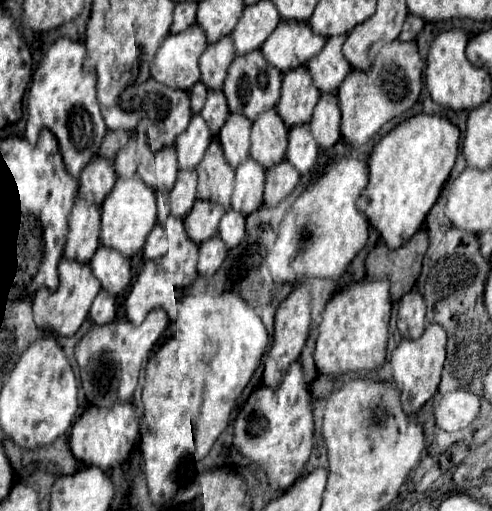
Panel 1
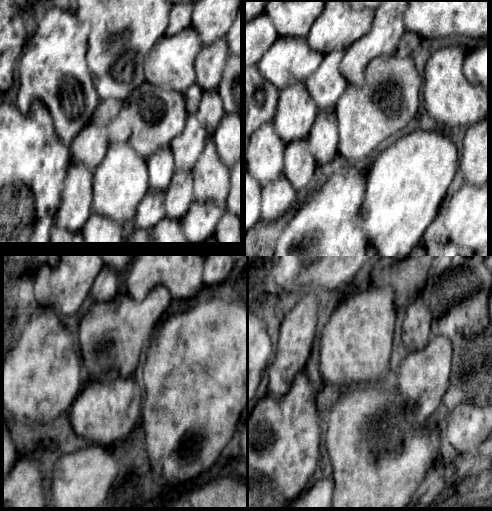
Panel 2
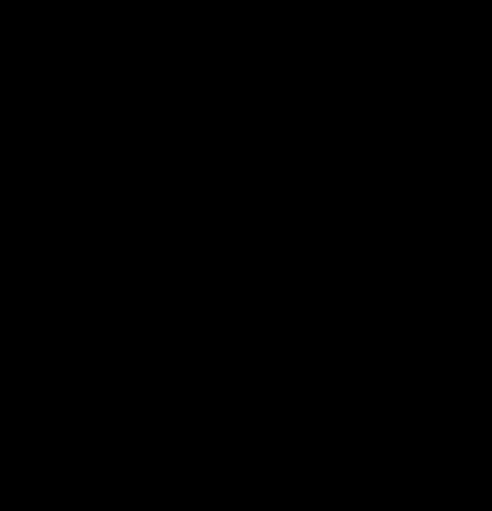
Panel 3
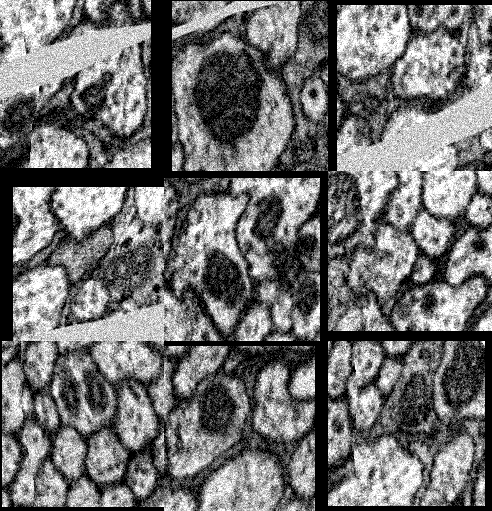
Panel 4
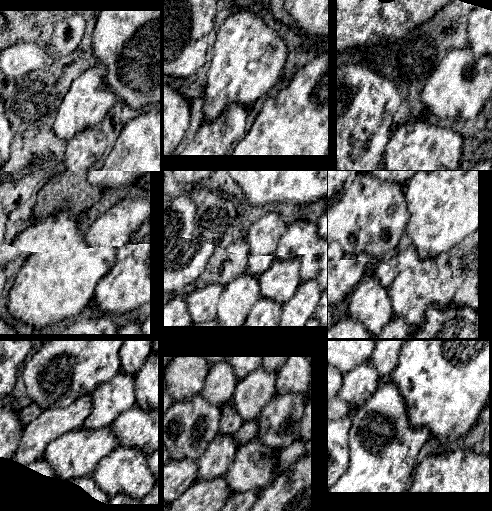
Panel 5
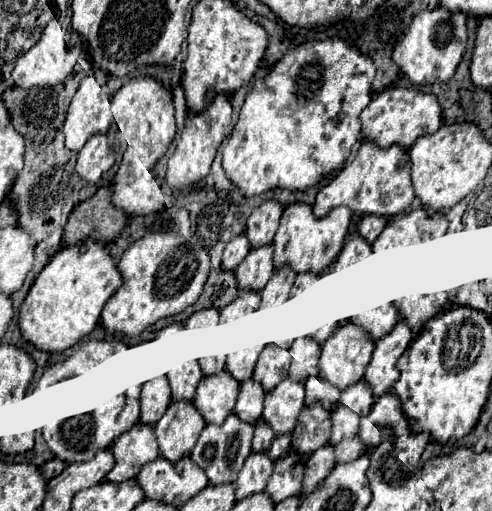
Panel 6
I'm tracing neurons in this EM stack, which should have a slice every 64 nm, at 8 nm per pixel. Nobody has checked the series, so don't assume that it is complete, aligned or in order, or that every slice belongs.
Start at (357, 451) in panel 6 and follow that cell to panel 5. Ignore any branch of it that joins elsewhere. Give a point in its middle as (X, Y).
(336, 408)

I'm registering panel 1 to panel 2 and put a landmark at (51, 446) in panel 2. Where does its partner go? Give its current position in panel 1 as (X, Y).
(50, 468)

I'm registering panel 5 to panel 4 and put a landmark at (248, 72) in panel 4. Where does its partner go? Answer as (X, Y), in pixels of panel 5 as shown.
(127, 66)

